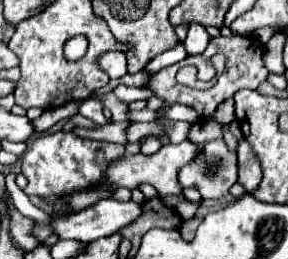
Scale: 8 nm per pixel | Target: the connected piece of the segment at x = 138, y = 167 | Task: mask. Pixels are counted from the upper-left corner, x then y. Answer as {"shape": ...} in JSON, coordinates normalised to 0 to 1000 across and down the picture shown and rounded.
{"shape":[[[632,544],[618,560],[604,552],[583,552],[569,560],[542,598],[438,598],[431,614],[410,614],[403,629],[389,629],[389,660],[375,660],[375,691],[361,691],[354,714],[389,714],[396,730],[410,722],[444,722],[444,730],[465,730],[479,722],[486,707],[521,707],[542,722],[549,753],[625,753],[625,745],[604,745],[604,737],[632,737],[632,722],[611,707],[611,660],[653,629],[653,614],[667,614],[667,598],[681,598],[688,583],[688,560],[660,552],[660,544]]]}

